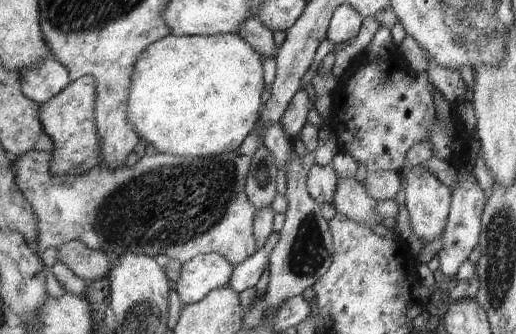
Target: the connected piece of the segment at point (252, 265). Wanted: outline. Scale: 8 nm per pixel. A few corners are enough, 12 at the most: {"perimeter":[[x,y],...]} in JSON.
{"perimeter":[[279,232],[235,267],[227,287],[237,293],[255,287],[269,266]]}

